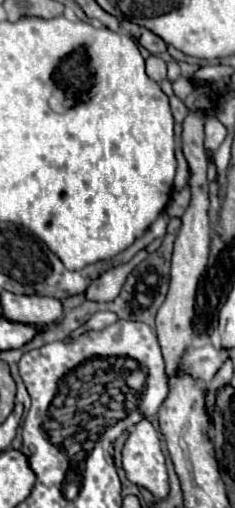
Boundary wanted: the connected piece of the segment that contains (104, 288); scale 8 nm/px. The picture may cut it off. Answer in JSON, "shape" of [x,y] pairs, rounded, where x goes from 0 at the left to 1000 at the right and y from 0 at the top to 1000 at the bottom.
{"shape":[[[596,494],[587,502],[570,502],[545,518],[502,522],[460,530],[451,537],[434,537],[417,549],[400,549],[374,569],[366,569],[366,589],[374,593],[409,593],[409,596],[460,596],[485,585],[502,585],[545,537],[621,506],[621,494]]]}

